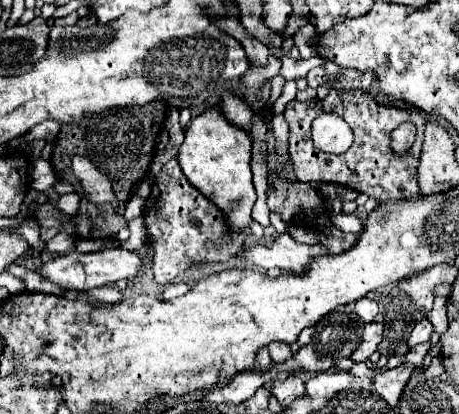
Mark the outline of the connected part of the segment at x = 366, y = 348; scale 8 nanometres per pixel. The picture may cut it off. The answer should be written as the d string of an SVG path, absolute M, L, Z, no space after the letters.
M376 321L366 323L366 325L364 325L362 343L360 343L358 351L354 351L352 359L354 359L354 361L366 361L366 359L376 351L376 347L378 347L380 341L382 341L382 337L384 337L384 323L376 323Z

